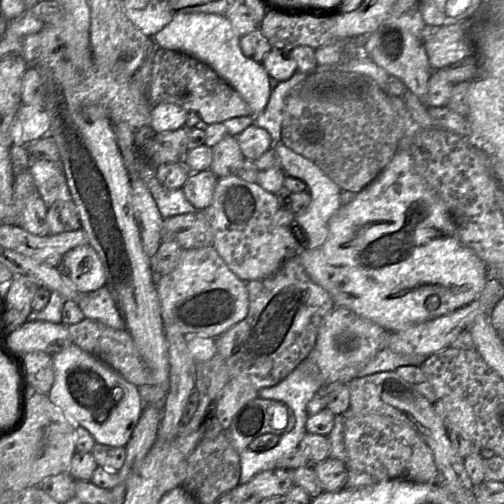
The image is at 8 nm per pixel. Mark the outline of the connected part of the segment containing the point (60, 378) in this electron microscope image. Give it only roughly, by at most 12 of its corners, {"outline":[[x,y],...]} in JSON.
{"outline":[[73,343],[50,401],[96,443],[125,447],[138,387]]}

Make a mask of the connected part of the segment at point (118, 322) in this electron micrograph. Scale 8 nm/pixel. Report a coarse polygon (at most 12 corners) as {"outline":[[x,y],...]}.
{"outline":[[107,287],[75,301],[85,318],[116,330],[126,324]]}

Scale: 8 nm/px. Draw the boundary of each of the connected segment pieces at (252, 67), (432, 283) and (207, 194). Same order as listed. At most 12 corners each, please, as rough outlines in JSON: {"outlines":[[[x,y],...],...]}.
{"outlines":[[[175,13],[156,46],[211,67],[252,115],[269,75],[224,15]],[[398,148],[298,258],[387,331],[480,296],[486,264]],[[191,172],[182,190],[195,208],[212,202],[218,179]]]}

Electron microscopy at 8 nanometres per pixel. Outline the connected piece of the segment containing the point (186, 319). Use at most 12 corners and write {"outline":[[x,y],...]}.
{"outline":[[214,246],[155,276],[165,326],[217,338],[248,313]]}

